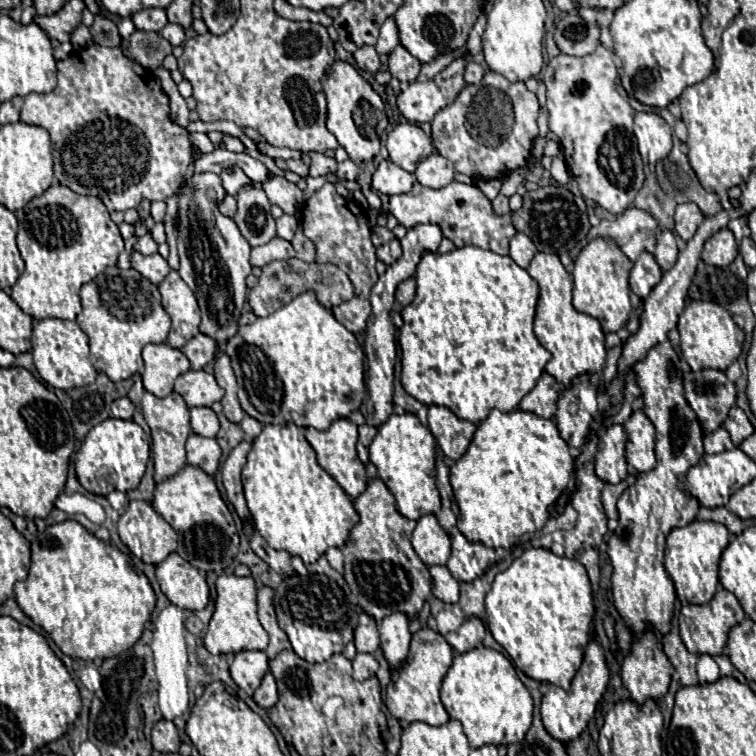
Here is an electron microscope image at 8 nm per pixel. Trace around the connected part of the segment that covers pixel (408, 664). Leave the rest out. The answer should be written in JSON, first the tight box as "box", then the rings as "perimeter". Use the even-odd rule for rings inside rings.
{"box":[386,628,454,726],"perimeter":[[[430,628],[418,630],[412,636],[410,654],[408,654],[406,662],[396,670],[394,680],[388,686],[388,698],[386,698],[388,712],[404,724],[412,724],[412,722],[426,722],[430,726],[446,724],[450,720],[450,716],[440,702],[440,684],[442,684],[448,668],[452,666],[452,658],[454,658],[454,652],[442,634],[438,634]]]}

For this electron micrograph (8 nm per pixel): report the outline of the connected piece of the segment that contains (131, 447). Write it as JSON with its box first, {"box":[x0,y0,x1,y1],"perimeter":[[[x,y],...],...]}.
{"box":[76,418,150,496],"perimeter":[[[108,418],[94,426],[76,454],[76,476],[78,482],[96,496],[108,496],[112,490],[128,492],[134,490],[146,470],[150,458],[150,440],[144,430],[132,420]]]}

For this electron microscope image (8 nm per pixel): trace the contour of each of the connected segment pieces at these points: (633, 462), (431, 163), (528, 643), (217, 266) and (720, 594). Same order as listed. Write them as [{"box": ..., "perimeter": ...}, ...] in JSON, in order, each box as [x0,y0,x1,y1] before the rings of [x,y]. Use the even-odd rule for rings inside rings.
[{"box":[624,410,656,472],"perimeter":[[[636,410],[626,422],[624,430],[628,432],[626,444],[626,462],[636,472],[648,472],[656,466],[654,456],[654,426],[642,410]]]},{"box":[416,152,454,188],"perimeter":[[[434,152],[418,164],[416,178],[420,184],[424,184],[428,188],[444,188],[454,180],[454,166],[450,160],[446,160],[438,152]]]},{"box":[486,548,594,688],"perimeter":[[[544,548],[524,550],[508,570],[494,578],[486,594],[486,612],[494,640],[508,652],[518,670],[532,680],[570,688],[590,642],[594,620],[590,580],[580,562],[560,558]],[[562,566],[570,568],[562,570]]]},{"box":[178,172,252,344],"perimeter":[[[204,172],[204,174],[194,174],[188,184],[180,190],[180,204],[178,204],[178,254],[180,254],[180,276],[182,280],[192,288],[200,310],[202,310],[202,324],[200,332],[206,336],[212,336],[216,344],[226,344],[236,332],[238,332],[238,320],[240,320],[240,310],[246,302],[246,278],[252,274],[252,266],[248,262],[250,258],[250,246],[238,232],[238,226],[232,222],[232,218],[226,218],[218,210],[218,202],[224,198],[224,188],[222,180],[218,174]]]},{"box":[678,588,746,656],"perimeter":[[[720,588],[716,592],[716,596],[704,604],[704,606],[684,606],[680,610],[680,618],[678,618],[678,624],[680,624],[680,636],[682,636],[682,642],[686,644],[688,652],[692,654],[708,654],[708,656],[718,656],[724,652],[724,646],[726,646],[726,640],[728,640],[728,632],[736,626],[736,624],[742,624],[746,620],[746,614],[740,606],[740,602],[736,600],[734,594],[730,594],[728,590]]]}]

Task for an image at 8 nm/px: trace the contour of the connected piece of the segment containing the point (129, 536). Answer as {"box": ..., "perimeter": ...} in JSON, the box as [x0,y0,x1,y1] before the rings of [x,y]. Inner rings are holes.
{"box":[118,500,176,564],"perimeter":[[[134,500],[118,520],[118,534],[128,550],[146,564],[160,564],[162,560],[166,560],[168,554],[176,550],[176,532],[160,514],[154,512],[150,502]]]}

